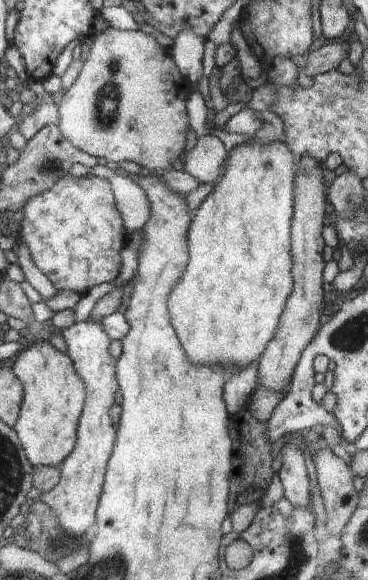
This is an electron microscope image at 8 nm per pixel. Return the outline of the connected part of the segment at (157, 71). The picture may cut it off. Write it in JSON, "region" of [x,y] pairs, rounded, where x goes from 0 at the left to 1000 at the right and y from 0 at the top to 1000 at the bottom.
{"region":[[[293,47],[258,59],[245,97],[226,109],[207,140],[171,160],[158,181],[160,224],[217,260],[261,269],[299,286],[326,278],[367,278],[391,297],[438,300],[462,291],[505,243],[511,198],[495,167],[505,160],[473,143],[467,129],[484,121],[478,110],[467,109],[462,90],[446,88],[424,74],[424,64],[408,64],[386,52]]]}

